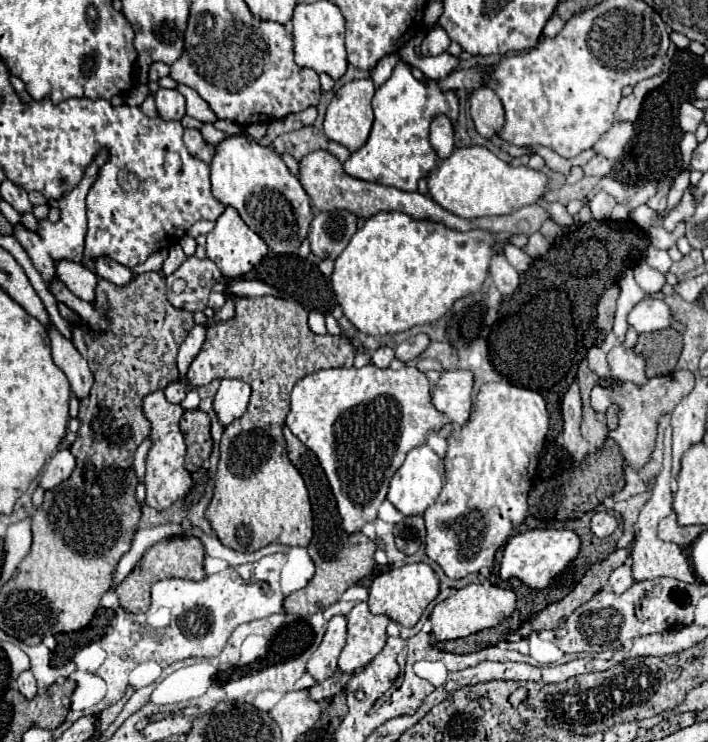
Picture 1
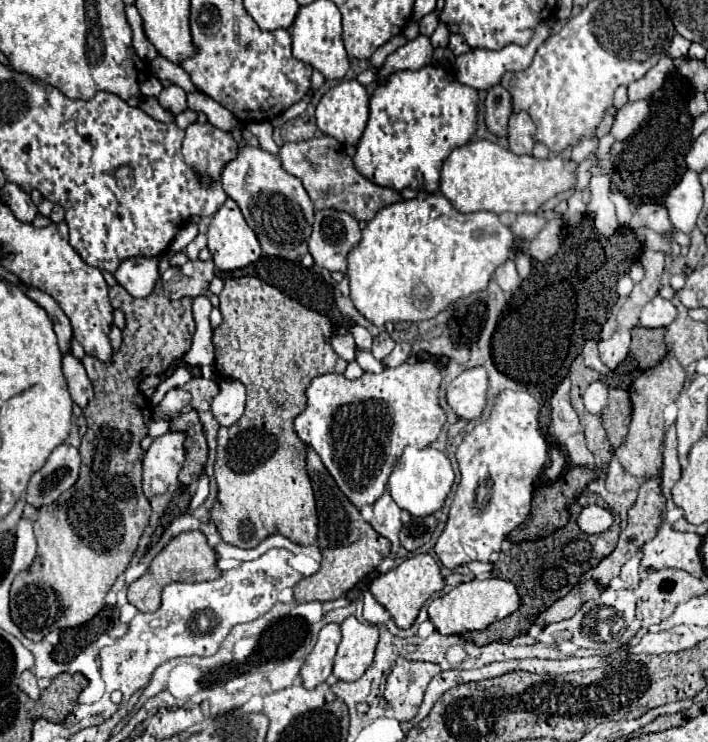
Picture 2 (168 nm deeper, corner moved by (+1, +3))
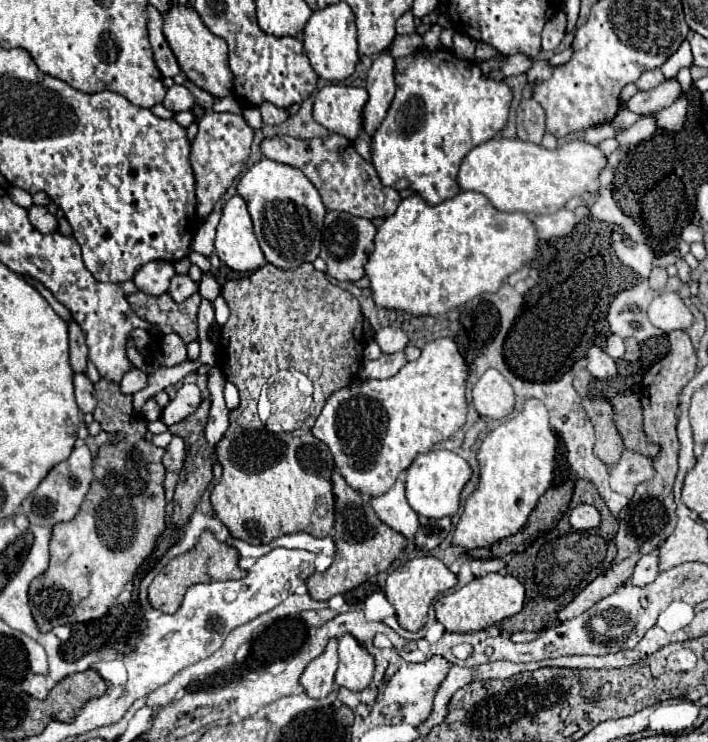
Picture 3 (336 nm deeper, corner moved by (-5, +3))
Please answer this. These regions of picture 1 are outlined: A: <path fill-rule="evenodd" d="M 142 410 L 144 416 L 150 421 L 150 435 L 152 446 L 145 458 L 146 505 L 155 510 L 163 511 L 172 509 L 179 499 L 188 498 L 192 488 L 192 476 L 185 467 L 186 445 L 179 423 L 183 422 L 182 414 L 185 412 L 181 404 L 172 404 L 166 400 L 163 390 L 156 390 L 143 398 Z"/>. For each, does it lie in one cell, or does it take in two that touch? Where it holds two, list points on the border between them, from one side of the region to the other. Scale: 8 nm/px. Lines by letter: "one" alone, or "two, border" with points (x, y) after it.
A: one

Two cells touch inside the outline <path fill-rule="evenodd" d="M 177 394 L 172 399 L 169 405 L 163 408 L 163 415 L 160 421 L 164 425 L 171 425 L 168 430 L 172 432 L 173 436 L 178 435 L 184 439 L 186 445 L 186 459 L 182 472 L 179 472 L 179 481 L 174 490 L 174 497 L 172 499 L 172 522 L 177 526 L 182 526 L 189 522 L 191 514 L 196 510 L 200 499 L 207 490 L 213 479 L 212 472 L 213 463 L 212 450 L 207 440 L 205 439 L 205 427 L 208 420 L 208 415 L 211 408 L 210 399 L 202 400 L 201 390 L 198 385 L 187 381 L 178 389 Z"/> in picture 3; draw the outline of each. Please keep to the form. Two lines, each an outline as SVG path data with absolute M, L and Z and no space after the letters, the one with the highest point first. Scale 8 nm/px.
M190 381L184 382L178 390L172 401L168 403L169 405L163 408L160 421L163 421L164 425L174 425L186 419L187 416L195 413L202 401L201 390L198 385Z
M210 399L202 400L195 413L187 416L186 419L181 420L179 423L174 423L168 427L168 430L172 432L173 436L178 435L184 439L186 445L186 459L182 472L179 472L179 481L174 490L174 497L172 499L172 522L177 526L182 526L189 522L191 514L196 510L200 499L207 490L213 479L212 472L213 463L215 462L212 457L212 450L207 440L205 439L205 427L208 420L208 415L211 408Z

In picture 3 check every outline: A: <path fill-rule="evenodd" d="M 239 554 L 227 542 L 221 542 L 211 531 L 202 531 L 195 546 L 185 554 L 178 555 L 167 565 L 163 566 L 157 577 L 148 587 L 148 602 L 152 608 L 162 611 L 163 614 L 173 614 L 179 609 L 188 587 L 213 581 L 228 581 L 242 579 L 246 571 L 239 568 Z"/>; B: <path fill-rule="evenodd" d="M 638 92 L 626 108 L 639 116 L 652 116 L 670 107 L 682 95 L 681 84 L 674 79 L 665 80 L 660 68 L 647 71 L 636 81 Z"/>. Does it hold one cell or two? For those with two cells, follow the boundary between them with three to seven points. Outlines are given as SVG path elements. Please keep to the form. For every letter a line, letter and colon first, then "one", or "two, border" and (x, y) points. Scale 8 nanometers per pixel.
A: one
B: two, border (666, 80), (648, 90), (638, 91)

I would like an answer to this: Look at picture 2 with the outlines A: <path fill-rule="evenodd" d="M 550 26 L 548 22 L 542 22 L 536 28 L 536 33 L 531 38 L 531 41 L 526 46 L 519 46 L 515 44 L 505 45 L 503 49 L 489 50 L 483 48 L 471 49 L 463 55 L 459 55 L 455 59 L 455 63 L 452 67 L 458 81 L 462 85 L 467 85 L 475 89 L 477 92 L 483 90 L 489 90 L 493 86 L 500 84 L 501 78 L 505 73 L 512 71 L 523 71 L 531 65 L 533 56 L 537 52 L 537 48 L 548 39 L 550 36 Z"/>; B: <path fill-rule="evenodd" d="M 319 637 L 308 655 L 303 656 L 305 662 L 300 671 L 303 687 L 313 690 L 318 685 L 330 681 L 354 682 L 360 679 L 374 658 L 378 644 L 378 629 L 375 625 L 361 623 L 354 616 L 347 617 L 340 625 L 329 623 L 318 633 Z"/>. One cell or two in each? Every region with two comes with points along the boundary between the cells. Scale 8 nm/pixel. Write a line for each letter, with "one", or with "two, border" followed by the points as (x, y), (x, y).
A: one
B: two, border (340, 625), (340, 641), (332, 659), (332, 676)

